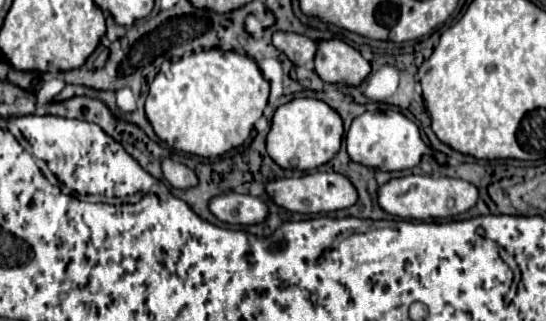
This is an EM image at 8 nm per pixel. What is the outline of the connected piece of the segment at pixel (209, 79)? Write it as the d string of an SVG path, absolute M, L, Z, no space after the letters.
M207 49L193 53L173 63L167 73L159 73L149 85L149 95L145 101L145 113L151 121L159 139L163 139L175 152L191 154L198 158L217 159L223 157L233 147L239 147L251 133L255 121L263 115L269 99L269 81L259 71L257 63L247 55L235 51Z

